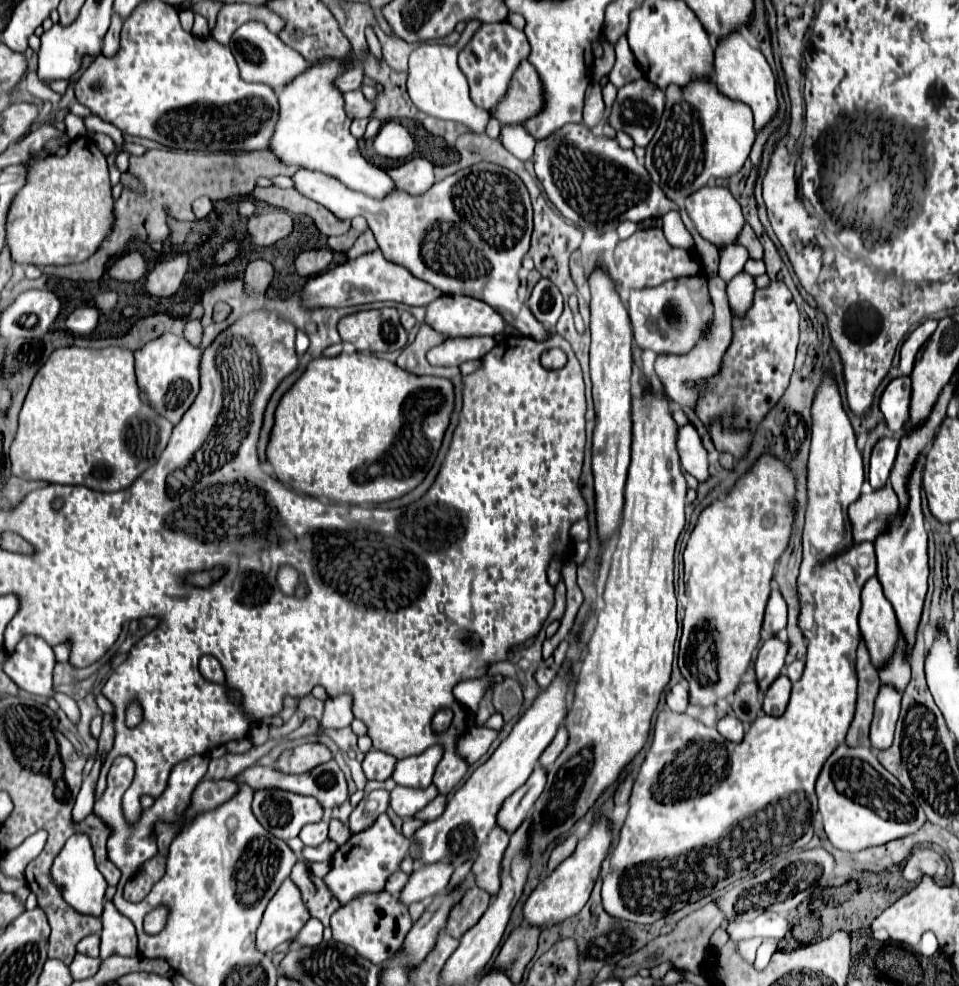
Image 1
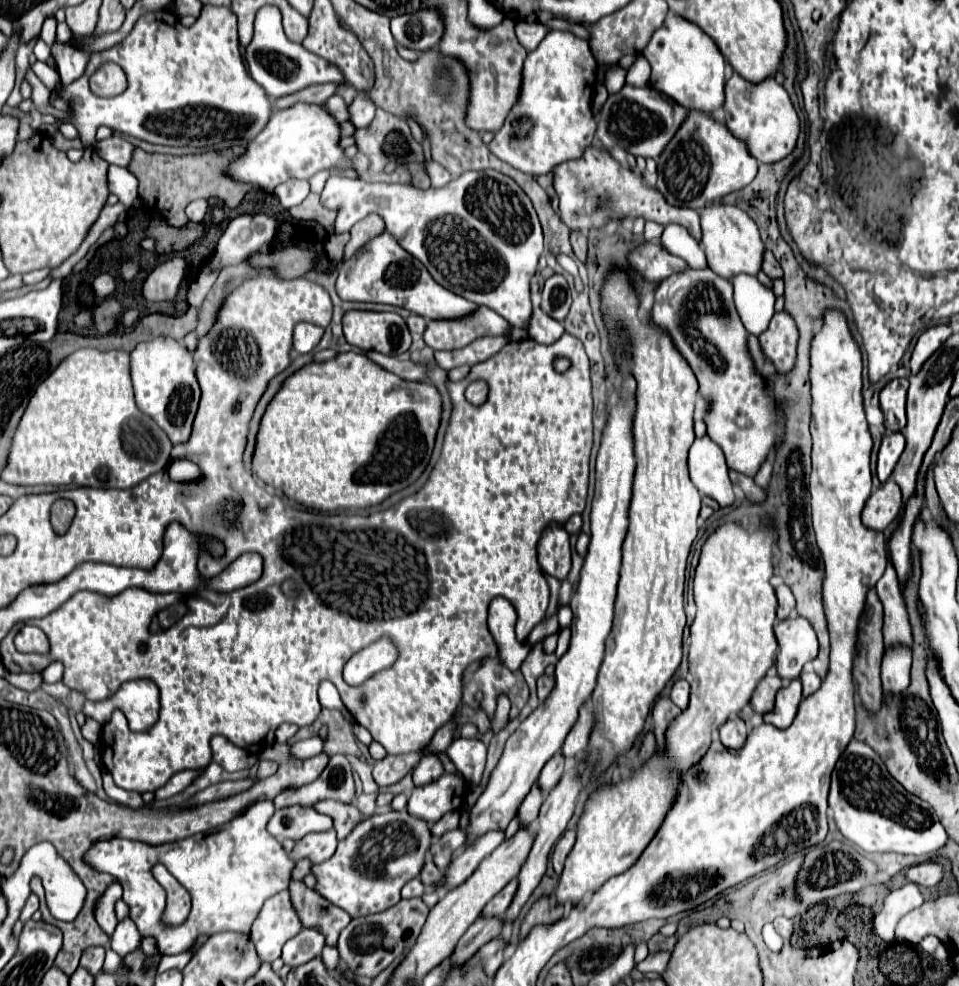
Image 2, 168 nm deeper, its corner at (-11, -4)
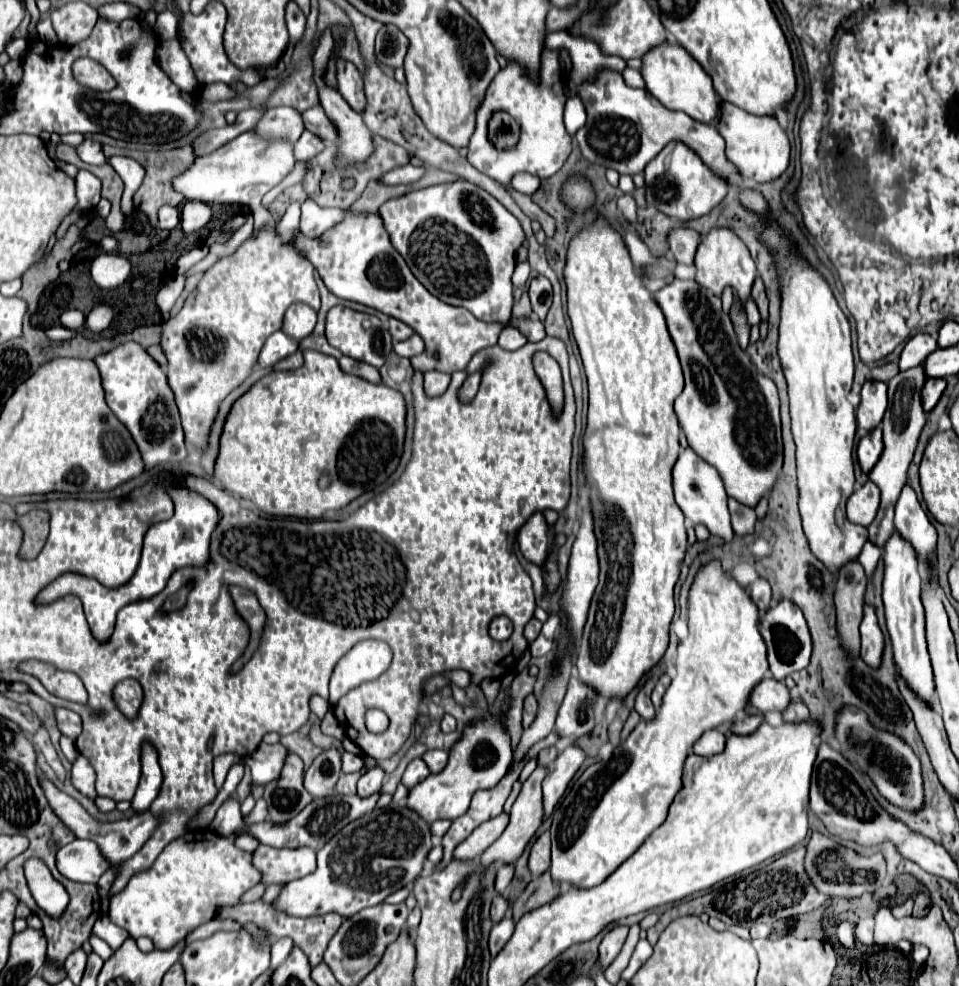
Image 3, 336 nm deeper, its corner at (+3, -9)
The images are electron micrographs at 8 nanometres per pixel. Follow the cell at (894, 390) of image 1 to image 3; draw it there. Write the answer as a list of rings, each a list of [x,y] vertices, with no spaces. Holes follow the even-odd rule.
[[[865,382],[861,390],[861,404],[857,408],[859,434],[867,434],[881,424],[887,410],[887,384],[885,382]]]

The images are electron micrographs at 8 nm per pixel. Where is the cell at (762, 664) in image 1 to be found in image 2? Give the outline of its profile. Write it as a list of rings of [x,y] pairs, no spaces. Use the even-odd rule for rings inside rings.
[[[787,617],[783,621],[777,621],[775,637],[779,641],[779,653],[777,653],[779,677],[783,677],[785,681],[797,679],[803,665],[807,661],[813,661],[819,651],[817,635],[811,623],[805,617],[795,619]]]

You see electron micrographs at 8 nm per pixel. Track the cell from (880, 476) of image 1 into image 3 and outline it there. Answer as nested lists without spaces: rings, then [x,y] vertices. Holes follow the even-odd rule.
[[[879,428],[871,430],[867,436],[861,438],[861,442],[857,446],[857,458],[859,458],[859,464],[861,464],[865,474],[869,474],[869,470],[873,470],[873,466],[877,464],[881,450],[883,450],[883,442],[881,442],[881,430]]]

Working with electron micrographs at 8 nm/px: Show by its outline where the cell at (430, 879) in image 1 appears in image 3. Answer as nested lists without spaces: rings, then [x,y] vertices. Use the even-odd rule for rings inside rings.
[[[499,814],[497,818],[491,818],[487,822],[483,822],[481,826],[477,826],[471,836],[467,840],[463,840],[455,852],[453,852],[453,858],[455,860],[477,860],[499,836],[501,832],[505,830],[509,822],[509,816],[507,814]]]

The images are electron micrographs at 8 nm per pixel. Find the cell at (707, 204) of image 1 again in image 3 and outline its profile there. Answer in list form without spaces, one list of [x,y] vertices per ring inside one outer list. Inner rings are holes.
[[[711,228],[711,232],[707,236],[701,236],[701,242],[699,242],[699,248],[695,254],[695,268],[697,268],[695,280],[701,286],[705,286],[707,290],[711,290],[717,296],[721,296],[725,286],[731,286],[741,296],[743,302],[749,298],[753,280],[757,276],[757,268],[755,268],[755,262],[749,254],[747,246],[741,242],[741,238],[737,238],[737,234],[733,234],[731,230],[725,230],[725,228]]]

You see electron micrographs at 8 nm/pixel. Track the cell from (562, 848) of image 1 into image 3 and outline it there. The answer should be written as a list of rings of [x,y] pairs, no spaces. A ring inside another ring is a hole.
[[[543,832],[537,842],[531,848],[531,856],[529,856],[529,870],[533,874],[533,878],[545,874],[551,866],[551,838],[549,832]]]

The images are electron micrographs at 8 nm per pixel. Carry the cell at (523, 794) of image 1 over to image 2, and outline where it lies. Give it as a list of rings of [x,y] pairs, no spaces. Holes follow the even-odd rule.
[[[555,753],[555,757],[551,757],[551,761],[547,761],[547,765],[541,769],[539,775],[539,785],[543,791],[555,787],[555,783],[559,783],[561,775],[565,771],[565,757],[561,753]]]

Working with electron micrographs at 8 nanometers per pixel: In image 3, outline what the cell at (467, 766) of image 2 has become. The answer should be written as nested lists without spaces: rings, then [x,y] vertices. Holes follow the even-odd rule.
[[[427,750],[423,754],[423,760],[427,762],[431,772],[441,772],[443,766],[447,764],[447,760],[449,760],[449,754],[445,750]]]

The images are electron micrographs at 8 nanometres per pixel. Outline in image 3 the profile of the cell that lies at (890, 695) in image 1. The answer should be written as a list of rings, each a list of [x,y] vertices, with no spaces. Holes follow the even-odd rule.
[[[865,606],[861,622],[861,658],[869,666],[881,666],[881,652],[885,648],[885,638],[879,628],[877,616],[871,606]]]

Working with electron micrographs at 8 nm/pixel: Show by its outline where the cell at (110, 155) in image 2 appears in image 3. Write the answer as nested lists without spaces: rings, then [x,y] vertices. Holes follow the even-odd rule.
[[[87,138],[81,146],[77,146],[77,154],[79,154],[79,158],[85,164],[93,164],[93,166],[105,164],[105,156],[103,156],[103,150],[101,150],[101,142],[97,142],[97,140]]]

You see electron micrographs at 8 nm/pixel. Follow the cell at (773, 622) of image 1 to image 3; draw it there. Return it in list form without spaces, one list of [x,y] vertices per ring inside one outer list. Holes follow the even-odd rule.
[[[759,578],[751,584],[751,598],[759,606],[759,610],[767,610],[771,606],[771,586],[767,580]]]

